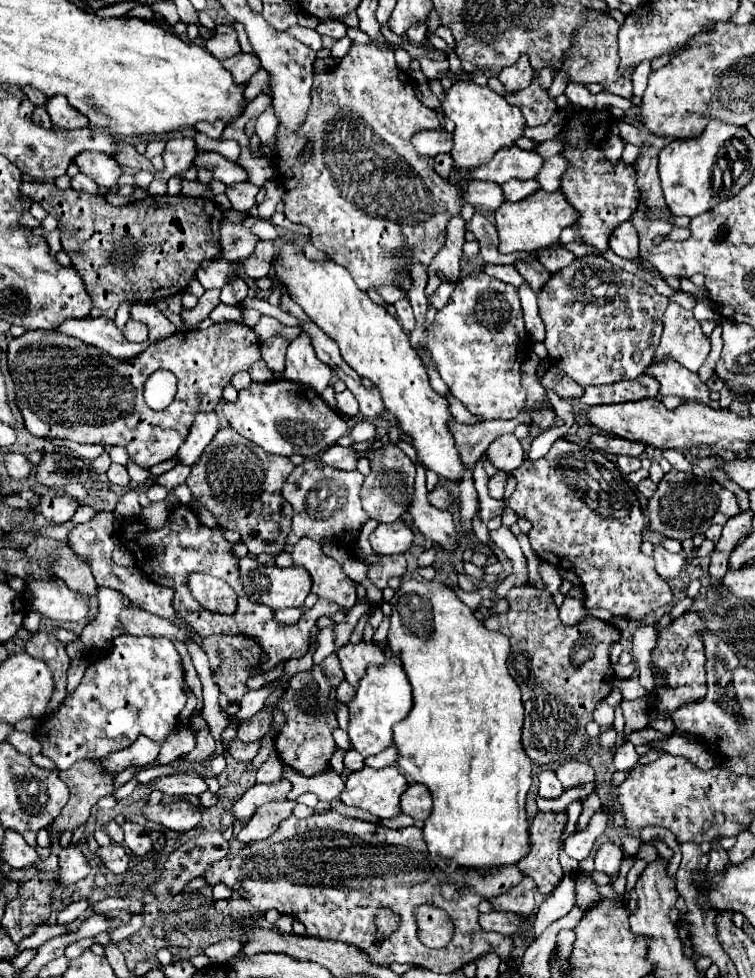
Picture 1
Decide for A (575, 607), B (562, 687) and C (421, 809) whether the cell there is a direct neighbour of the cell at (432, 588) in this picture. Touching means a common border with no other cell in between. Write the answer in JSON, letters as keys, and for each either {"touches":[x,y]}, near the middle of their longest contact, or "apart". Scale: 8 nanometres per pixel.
{"A":"apart","B":{"touches":[517,684]},"C":{"touches":[429,794]}}

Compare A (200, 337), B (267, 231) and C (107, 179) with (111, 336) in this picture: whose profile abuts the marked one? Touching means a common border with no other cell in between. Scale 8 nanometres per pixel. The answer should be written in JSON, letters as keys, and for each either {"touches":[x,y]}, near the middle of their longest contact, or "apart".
{"A":{"touches":[118,358]},"B":"apart","C":"apart"}

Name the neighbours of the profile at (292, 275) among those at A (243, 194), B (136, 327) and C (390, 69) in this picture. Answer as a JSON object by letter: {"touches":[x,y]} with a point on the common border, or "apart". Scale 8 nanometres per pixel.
{"A":"apart","B":"apart","C":{"touches":[349,272]}}

